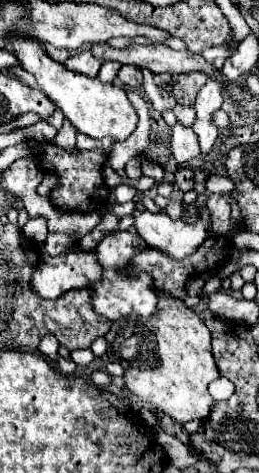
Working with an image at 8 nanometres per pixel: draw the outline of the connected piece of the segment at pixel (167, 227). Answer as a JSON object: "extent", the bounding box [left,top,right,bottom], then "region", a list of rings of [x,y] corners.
{"extent":[135,209,211,259],"region":[[[199,209],[199,221],[175,221],[167,213],[149,213],[149,211],[135,211],[135,229],[147,241],[149,247],[169,255],[171,259],[185,259],[201,247],[205,237],[211,229],[209,209]]]}

